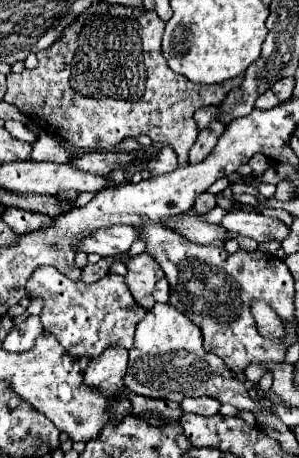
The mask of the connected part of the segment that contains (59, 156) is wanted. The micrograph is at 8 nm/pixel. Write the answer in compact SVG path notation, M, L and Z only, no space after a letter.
M41 132L37 142L33 144L31 150L31 162L43 162L43 160L53 160L53 162L65 162L69 160L71 150L67 146L59 144L57 136L51 136L49 132Z

